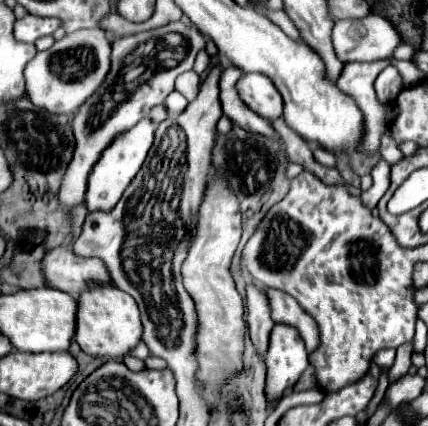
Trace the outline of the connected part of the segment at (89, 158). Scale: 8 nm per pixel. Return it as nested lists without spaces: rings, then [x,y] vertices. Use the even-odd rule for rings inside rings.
[[[178,20],[170,22],[162,28],[132,34],[132,36],[122,36],[122,38],[112,38],[112,70],[108,78],[104,80],[104,86],[80,106],[74,118],[74,138],[76,138],[76,152],[72,158],[72,164],[68,166],[68,172],[64,174],[62,190],[60,190],[60,202],[66,206],[76,206],[84,200],[86,194],[86,178],[100,158],[102,150],[110,146],[112,138],[116,134],[132,128],[140,118],[148,116],[150,108],[162,104],[166,96],[174,90],[174,80],[190,70],[194,66],[194,58],[200,48],[204,48],[204,36],[188,24],[188,20]],[[170,34],[178,36],[178,42],[184,42],[184,58],[178,62],[172,62],[172,68],[166,68],[164,62],[160,62],[158,56],[166,56],[174,50],[174,42],[168,40]]]

